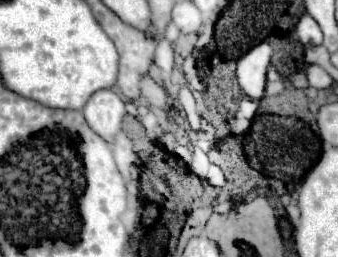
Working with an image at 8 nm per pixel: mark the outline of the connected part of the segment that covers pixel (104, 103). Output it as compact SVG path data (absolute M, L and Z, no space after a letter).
M111 88L97 90L85 104L83 116L93 132L97 132L103 140L111 142L121 130L121 120L125 116L125 100Z

